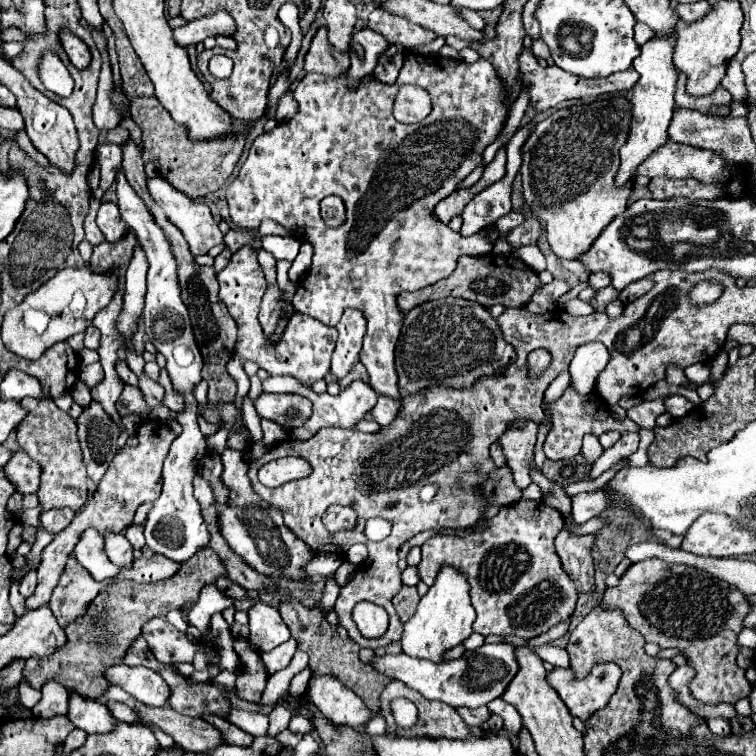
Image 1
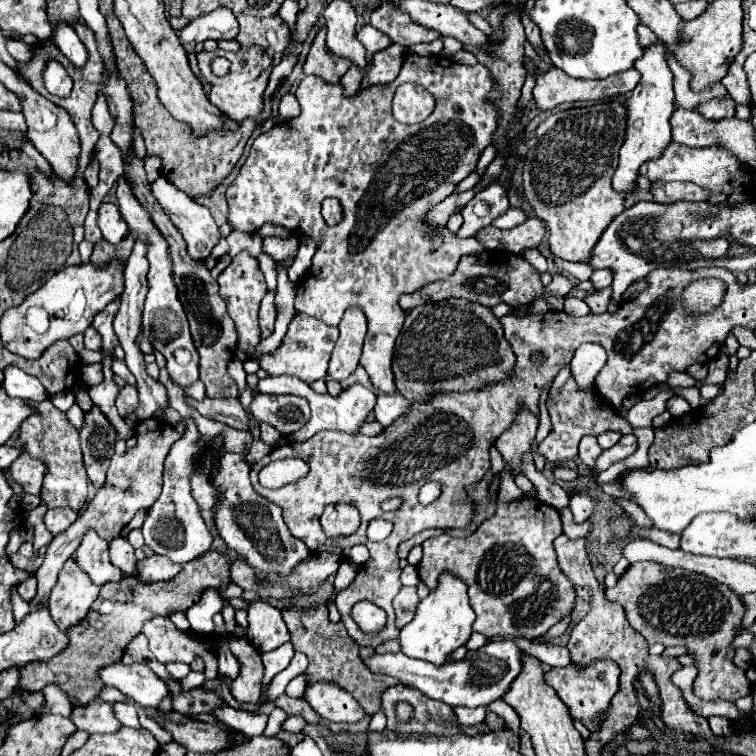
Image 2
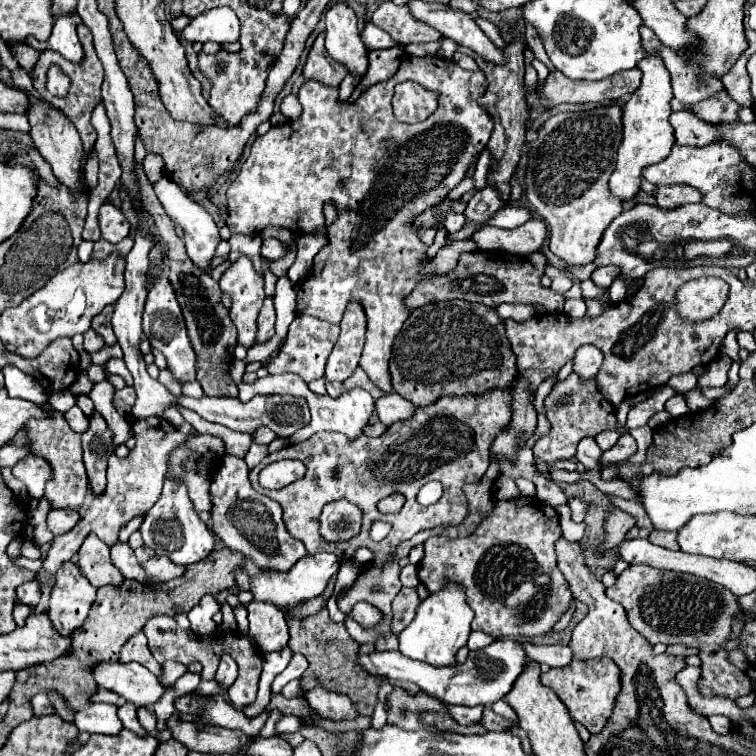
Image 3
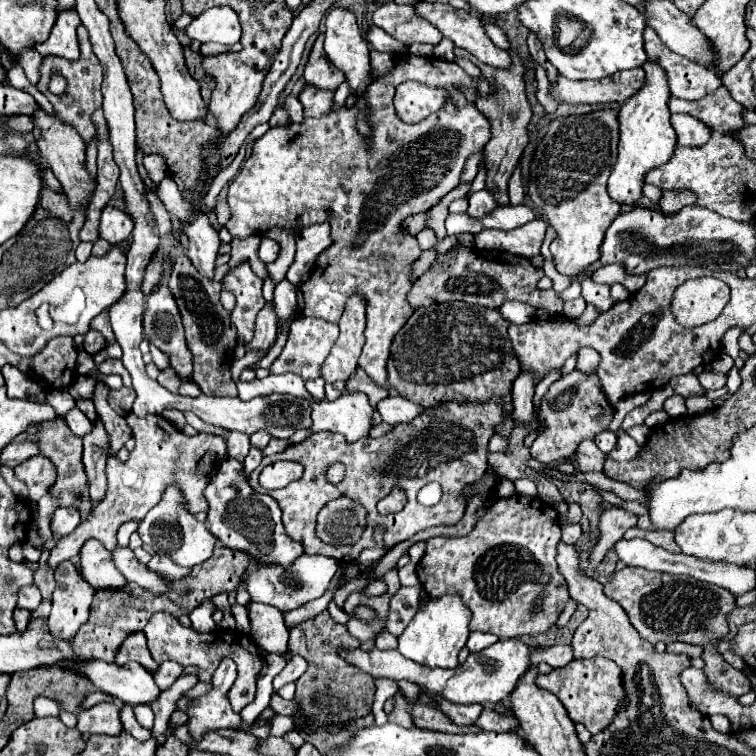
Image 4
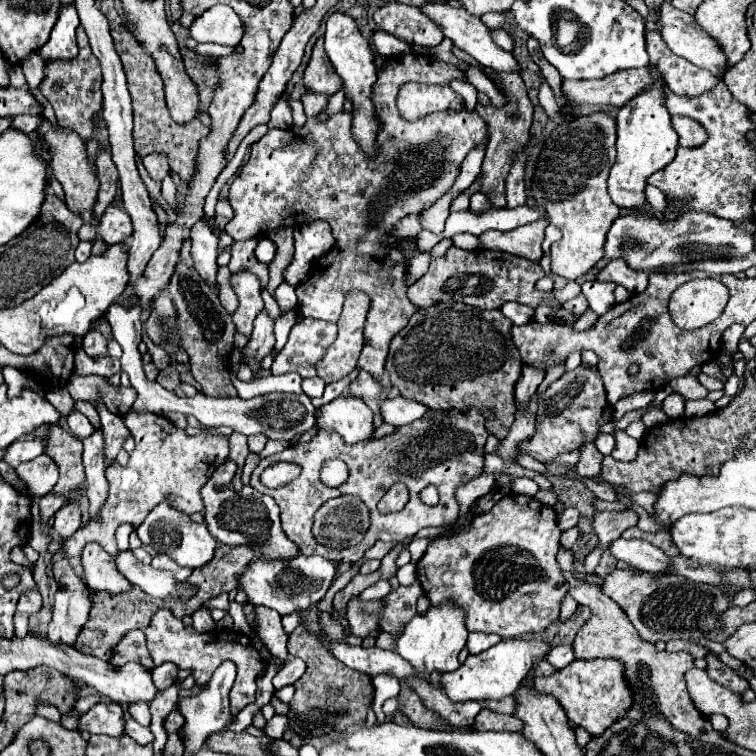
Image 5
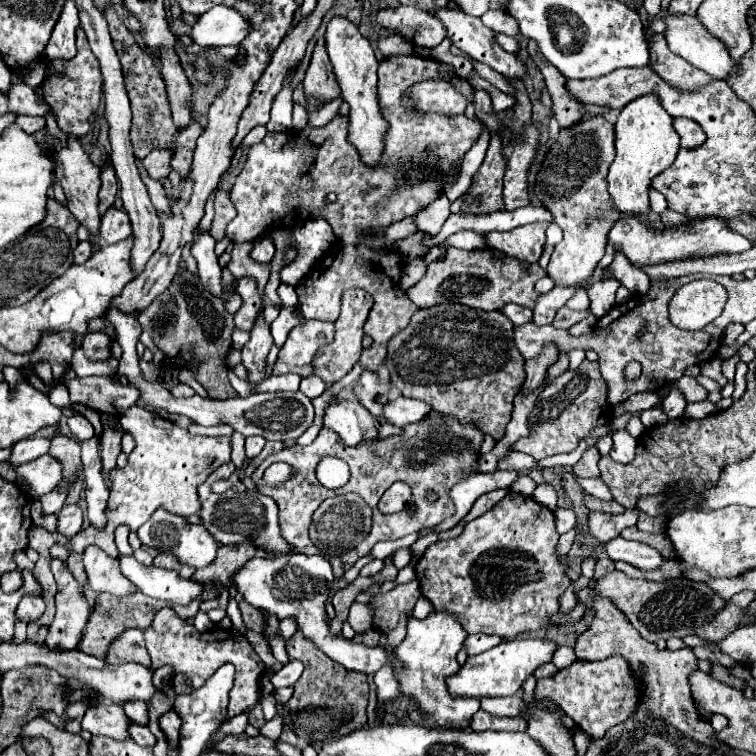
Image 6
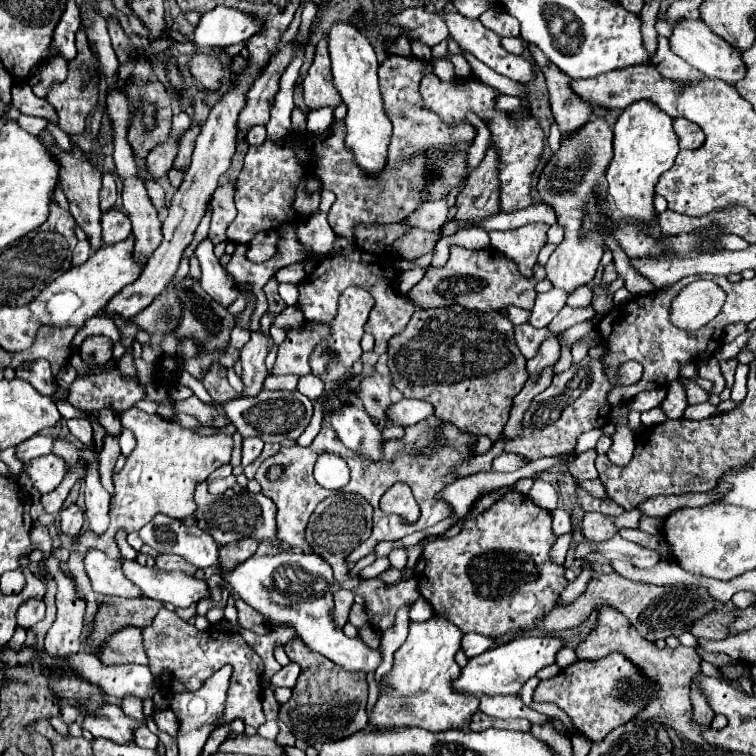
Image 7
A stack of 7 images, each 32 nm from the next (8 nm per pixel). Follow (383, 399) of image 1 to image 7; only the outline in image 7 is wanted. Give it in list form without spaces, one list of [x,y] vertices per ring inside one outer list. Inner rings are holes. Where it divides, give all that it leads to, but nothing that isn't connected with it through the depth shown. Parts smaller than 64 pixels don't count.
[[[402,398],[388,408],[388,420],[392,420],[392,424],[398,424],[398,426],[410,426],[426,420],[432,412],[434,408],[428,402]]]

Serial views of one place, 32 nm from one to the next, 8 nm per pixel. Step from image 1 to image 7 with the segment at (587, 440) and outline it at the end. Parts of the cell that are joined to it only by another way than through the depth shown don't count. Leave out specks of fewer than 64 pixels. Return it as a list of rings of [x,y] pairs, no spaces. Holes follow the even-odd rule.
[[[586,450],[574,464],[568,466],[568,472],[576,478],[576,480],[586,480],[586,478],[598,478],[598,470],[596,470],[596,450]]]

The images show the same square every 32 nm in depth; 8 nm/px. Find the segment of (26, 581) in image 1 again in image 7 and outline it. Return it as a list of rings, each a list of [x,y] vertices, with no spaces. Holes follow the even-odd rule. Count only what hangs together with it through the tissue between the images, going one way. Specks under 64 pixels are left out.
[[[36,598],[24,600],[18,608],[18,614],[16,614],[18,624],[24,628],[32,628],[42,616],[44,616],[44,602],[36,600]]]

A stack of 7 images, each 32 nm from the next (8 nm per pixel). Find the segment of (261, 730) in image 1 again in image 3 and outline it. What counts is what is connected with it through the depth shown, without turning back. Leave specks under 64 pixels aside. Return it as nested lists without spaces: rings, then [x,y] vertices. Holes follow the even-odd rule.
[[[212,696],[212,704],[200,712],[202,720],[200,724],[212,724],[212,726],[224,726],[224,728],[234,728],[244,732],[246,736],[258,736],[262,726],[266,724],[269,717],[268,712],[262,712],[254,718],[248,718],[242,710],[234,710],[224,702],[222,696]]]

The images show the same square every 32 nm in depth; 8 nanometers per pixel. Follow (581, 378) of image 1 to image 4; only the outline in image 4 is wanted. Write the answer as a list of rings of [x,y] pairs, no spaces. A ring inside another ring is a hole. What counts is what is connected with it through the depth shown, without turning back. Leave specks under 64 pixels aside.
[[[580,348],[578,350],[578,362],[576,362],[576,370],[584,370],[586,374],[594,374],[598,370],[598,364],[600,364],[600,354],[594,350],[594,348]]]

